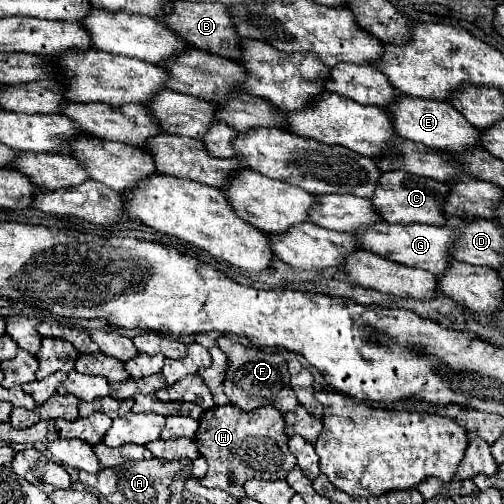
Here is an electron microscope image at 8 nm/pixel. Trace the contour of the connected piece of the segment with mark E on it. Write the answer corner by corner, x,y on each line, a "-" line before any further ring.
397,95
397,99
389,107
385,107
385,111
391,115
393,131
403,139
423,143
427,147
441,149
441,151
463,151
465,147
479,145
479,131
475,131
475,127
467,123
463,115
445,101

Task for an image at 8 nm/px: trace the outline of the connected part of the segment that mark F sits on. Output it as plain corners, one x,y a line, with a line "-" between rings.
225,335
217,339
217,347
227,355
227,361
229,361
223,387
225,387
225,395
229,397
233,405
237,405
243,411
273,405
281,413
293,411
293,407
297,407
297,397
293,395
293,389
289,385
289,371
287,371
287,361
283,355
271,349
247,347
243,343
231,341

